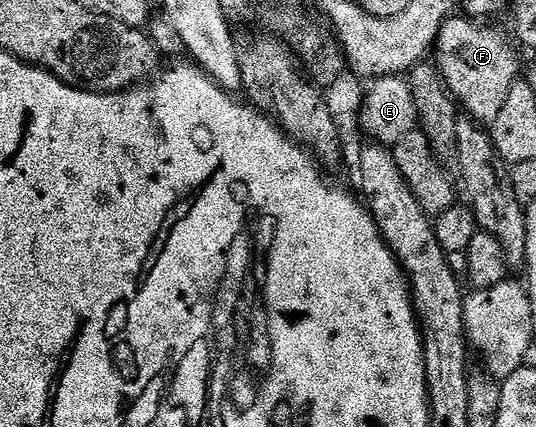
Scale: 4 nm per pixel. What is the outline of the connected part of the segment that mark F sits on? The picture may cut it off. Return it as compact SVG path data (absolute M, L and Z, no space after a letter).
M470 16L459 17L448 18L441 28L433 47L433 62L439 67L440 74L447 82L447 89L457 99L458 105L474 121L490 124L497 120L501 104L505 104L505 96L509 96L509 88L513 88L520 77L520 51L516 43L510 37L507 39L497 27L486 26L486 21Z

